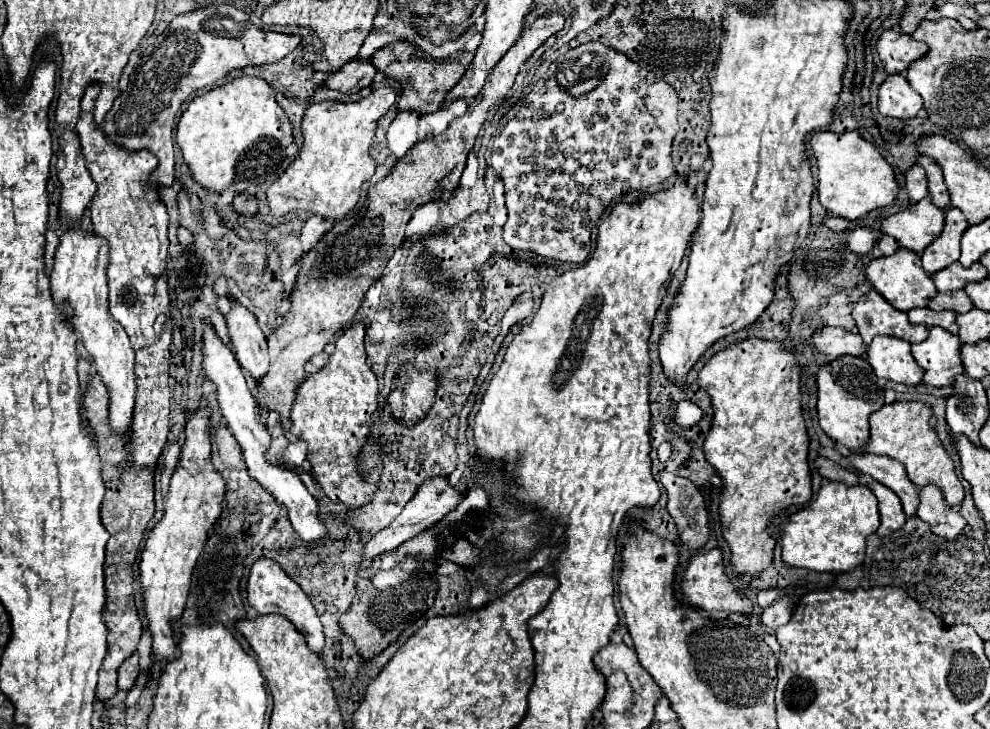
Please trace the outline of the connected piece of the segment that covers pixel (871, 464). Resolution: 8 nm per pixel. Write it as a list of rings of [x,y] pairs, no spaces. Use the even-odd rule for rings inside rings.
[[[848,453],[848,463],[872,479],[880,481],[882,485],[890,487],[902,501],[904,513],[914,515],[918,507],[918,487],[906,477],[904,465],[890,459],[888,455],[874,455],[874,453]]]

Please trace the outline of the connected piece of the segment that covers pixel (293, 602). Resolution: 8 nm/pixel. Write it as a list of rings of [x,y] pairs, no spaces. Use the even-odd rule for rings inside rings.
[[[260,557],[254,561],[250,569],[246,593],[248,593],[248,605],[256,609],[256,613],[260,615],[278,613],[278,615],[288,617],[294,623],[294,627],[306,637],[306,643],[310,645],[310,649],[314,653],[320,653],[320,649],[324,647],[324,635],[322,635],[322,623],[316,615],[316,609],[308,601],[306,593],[300,589],[300,585],[296,585],[296,581],[292,581],[276,561],[268,557]]]

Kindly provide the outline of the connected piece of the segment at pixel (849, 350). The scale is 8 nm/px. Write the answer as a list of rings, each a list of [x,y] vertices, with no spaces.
[[[824,327],[812,335],[812,347],[822,355],[864,355],[866,347],[860,335],[852,335],[840,327]]]

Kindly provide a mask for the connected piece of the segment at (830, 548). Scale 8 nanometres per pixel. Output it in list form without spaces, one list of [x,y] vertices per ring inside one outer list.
[[[824,483],[816,495],[806,507],[792,513],[782,525],[780,525],[780,539],[782,539],[782,559],[792,567],[812,569],[812,571],[852,571],[860,561],[864,559],[866,549],[866,537],[874,533],[880,525],[878,519],[878,501],[876,495],[866,485],[854,485],[848,487],[844,483]]]

